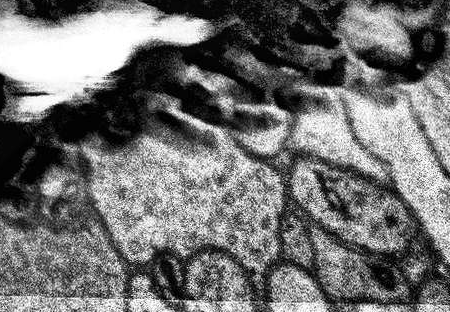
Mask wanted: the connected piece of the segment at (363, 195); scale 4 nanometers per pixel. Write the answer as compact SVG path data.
M299 156L296 159L285 170L287 196L290 205L308 223L325 228L325 232L345 245L354 250L364 250L367 254L403 254L410 248L411 233L417 230L415 219L394 190L379 190L383 188L325 160L310 156Z

